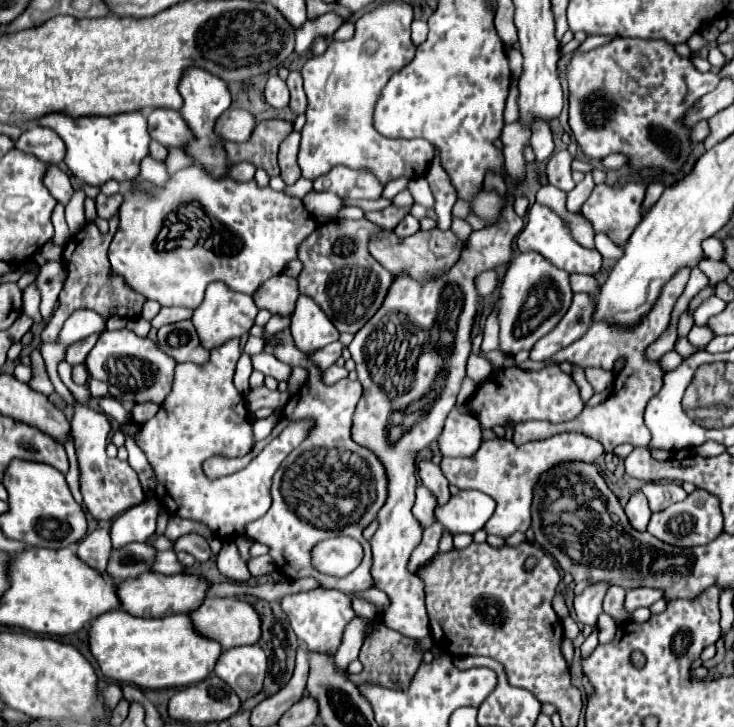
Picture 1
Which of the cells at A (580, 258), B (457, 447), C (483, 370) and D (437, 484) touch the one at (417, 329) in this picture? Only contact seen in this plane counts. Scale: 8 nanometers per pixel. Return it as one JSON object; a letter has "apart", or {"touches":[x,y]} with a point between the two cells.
{"A":{"touches":[522,228]},"B":{"touches":[444,422]},"C":{"touches":[468,356]},"D":{"touches":[416,474]}}

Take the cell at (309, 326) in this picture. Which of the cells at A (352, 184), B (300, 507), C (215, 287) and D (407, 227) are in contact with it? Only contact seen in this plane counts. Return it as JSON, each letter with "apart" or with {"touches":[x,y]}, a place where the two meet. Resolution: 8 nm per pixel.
{"A":"apart","B":{"touches":[295,343]},"C":"apart","D":"apart"}

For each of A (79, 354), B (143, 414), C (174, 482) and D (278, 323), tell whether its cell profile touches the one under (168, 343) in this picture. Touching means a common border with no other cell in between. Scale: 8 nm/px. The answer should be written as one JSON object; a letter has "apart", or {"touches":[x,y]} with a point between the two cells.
{"A":"apart","B":"apart","C":{"touches":[196,362]},"D":"apart"}

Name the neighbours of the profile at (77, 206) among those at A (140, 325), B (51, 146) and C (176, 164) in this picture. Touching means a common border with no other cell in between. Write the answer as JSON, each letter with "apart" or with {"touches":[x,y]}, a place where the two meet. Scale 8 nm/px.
{"A":"apart","B":"apart","C":"apart"}

